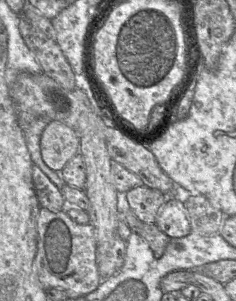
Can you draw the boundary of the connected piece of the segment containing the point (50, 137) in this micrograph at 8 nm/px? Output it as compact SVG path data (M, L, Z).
M52 120L42 132L40 150L44 163L56 173L79 152L77 132L66 124Z

